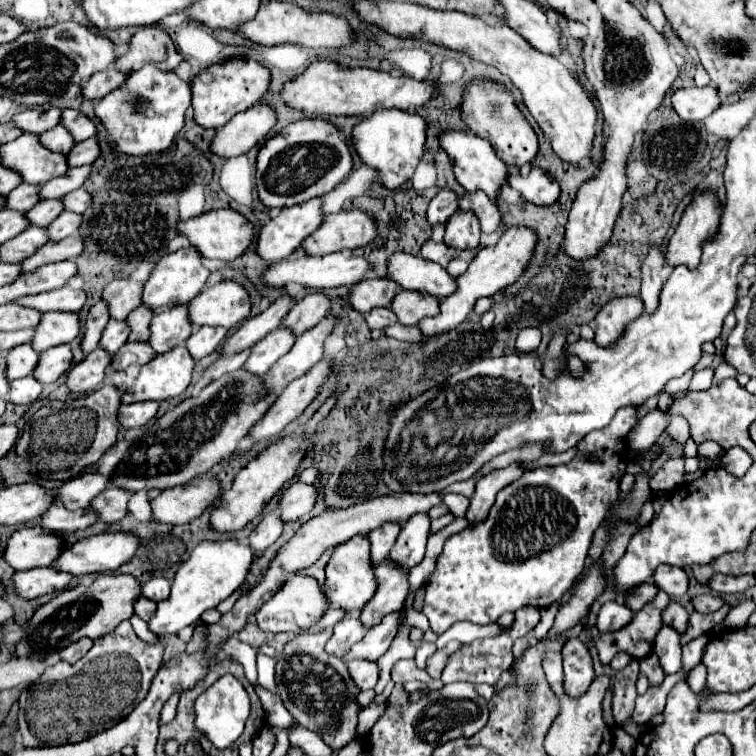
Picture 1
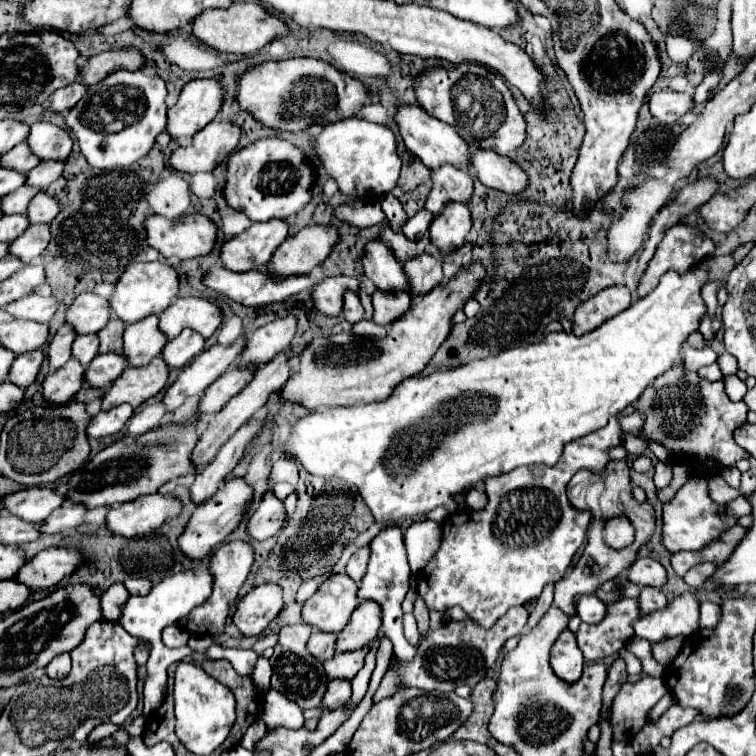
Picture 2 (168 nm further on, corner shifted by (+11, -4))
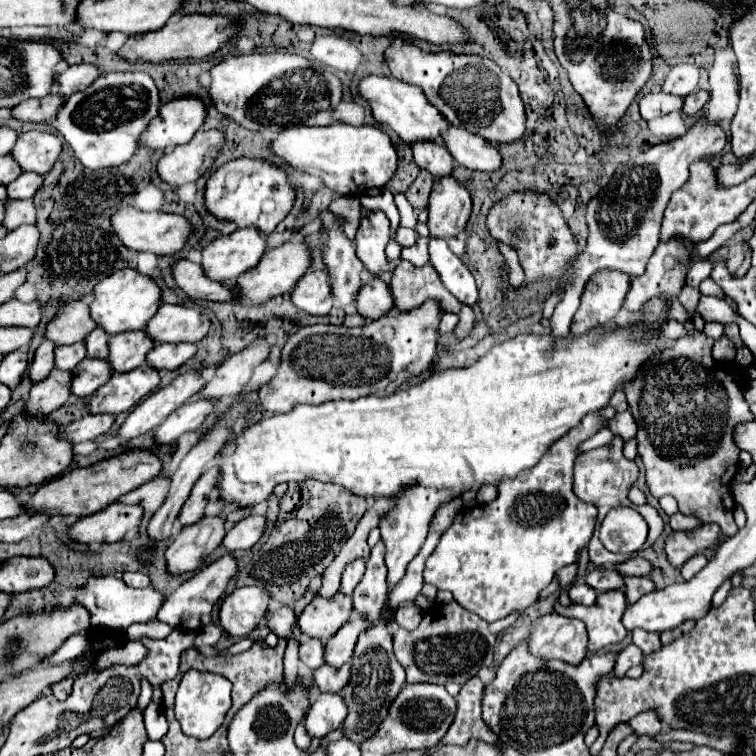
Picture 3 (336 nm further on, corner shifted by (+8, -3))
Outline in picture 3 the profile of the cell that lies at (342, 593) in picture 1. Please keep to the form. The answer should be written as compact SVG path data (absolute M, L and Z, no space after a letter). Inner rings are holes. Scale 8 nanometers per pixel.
M336 594L334 598L314 598L298 618L300 630L310 638L332 638L352 616L352 598Z

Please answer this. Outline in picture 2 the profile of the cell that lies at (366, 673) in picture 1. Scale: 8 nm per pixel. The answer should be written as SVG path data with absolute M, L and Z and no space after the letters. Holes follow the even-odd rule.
M331 679L327 685L327 693L323 697L323 705L337 709L345 705L351 697L351 681L349 679Z

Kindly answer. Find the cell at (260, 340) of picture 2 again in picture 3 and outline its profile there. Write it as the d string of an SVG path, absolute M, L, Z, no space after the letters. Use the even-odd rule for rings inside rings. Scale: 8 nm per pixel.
M258 338L242 352L226 358L218 368L212 380L198 392L202 398L228 398L244 392L246 382L252 376L252 370L268 358L272 344L266 338Z

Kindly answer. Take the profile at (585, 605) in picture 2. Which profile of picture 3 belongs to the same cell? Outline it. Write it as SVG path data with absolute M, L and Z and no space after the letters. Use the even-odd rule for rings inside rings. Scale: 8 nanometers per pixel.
M574 582L568 590L568 596L572 602L576 604L584 604L584 606L590 606L592 602L596 602L596 590L592 590L588 584L584 582Z

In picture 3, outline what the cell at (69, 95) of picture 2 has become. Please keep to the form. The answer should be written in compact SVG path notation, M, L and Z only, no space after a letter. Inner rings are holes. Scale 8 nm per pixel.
M48 94L44 98L32 98L28 102L20 102L20 106L12 108L12 116L22 122L52 122L56 110L64 104L64 98L58 94Z

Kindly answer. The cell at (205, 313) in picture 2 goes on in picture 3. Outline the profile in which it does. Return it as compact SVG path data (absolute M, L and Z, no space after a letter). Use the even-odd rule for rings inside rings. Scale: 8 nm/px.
M160 304L144 332L154 342L200 342L210 330L210 320L200 308Z

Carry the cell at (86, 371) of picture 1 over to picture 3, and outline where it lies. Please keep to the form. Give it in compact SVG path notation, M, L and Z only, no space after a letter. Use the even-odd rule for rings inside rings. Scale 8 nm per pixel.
M52 370L48 378L32 386L30 396L26 400L26 412L30 416L38 416L38 414L48 416L50 412L58 410L70 396L70 382L72 382L70 372Z

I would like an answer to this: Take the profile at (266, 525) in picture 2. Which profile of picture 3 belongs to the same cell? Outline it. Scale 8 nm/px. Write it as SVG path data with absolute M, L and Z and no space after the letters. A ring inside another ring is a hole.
M264 516L242 518L232 530L226 532L226 536L222 540L222 548L226 548L228 552L252 548L260 540L260 536L264 532L264 526L266 526Z

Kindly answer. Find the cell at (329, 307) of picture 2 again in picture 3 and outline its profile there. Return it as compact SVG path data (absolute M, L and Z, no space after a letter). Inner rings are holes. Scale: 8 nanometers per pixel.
M326 270L306 272L292 290L292 302L296 308L308 314L328 314L332 308L332 292Z

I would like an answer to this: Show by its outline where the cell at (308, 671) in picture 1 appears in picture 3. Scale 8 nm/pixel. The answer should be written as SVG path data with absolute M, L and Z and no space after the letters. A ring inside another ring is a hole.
M272 606L268 610L268 614L264 616L266 622L268 622L268 628L278 634L280 638L290 638L294 636L296 640L302 640L302 632L296 624L296 618L294 618L294 612L292 612L292 606Z

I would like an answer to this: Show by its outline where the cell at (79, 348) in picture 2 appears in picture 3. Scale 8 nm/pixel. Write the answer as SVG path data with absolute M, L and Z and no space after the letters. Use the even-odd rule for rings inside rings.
M82 342L56 348L56 368L58 370L68 370L70 372L84 358L86 358L86 348L84 348Z

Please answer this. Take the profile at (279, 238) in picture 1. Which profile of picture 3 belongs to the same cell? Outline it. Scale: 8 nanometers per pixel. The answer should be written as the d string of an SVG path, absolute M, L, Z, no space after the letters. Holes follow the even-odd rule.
M238 228L202 248L202 270L216 282L234 284L240 274L254 268L266 252L266 236L256 228Z

